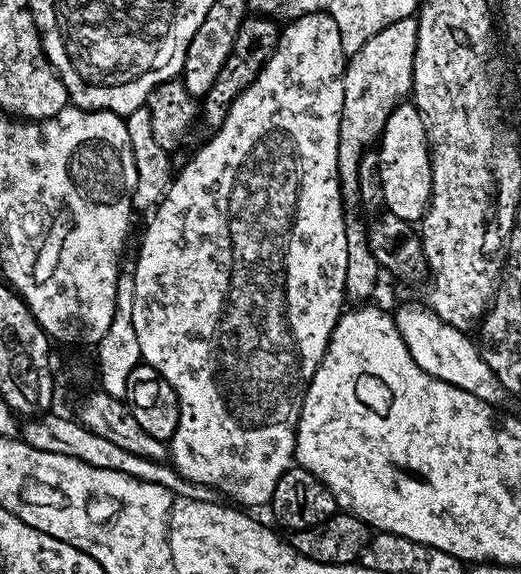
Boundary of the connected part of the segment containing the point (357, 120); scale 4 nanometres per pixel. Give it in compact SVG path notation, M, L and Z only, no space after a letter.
M415 16L398 19L390 27L382 27L374 39L366 39L358 51L347 58L342 83L342 119L338 123L338 179L340 197L344 201L344 226L346 227L346 287L344 296L349 302L364 303L376 289L376 280L382 274L374 255L368 246L368 233L365 222L352 213L352 208L360 205L358 191L358 166L362 155L369 152L379 142L386 123L393 111L411 94L412 72L414 71L414 51L418 43L418 23Z

